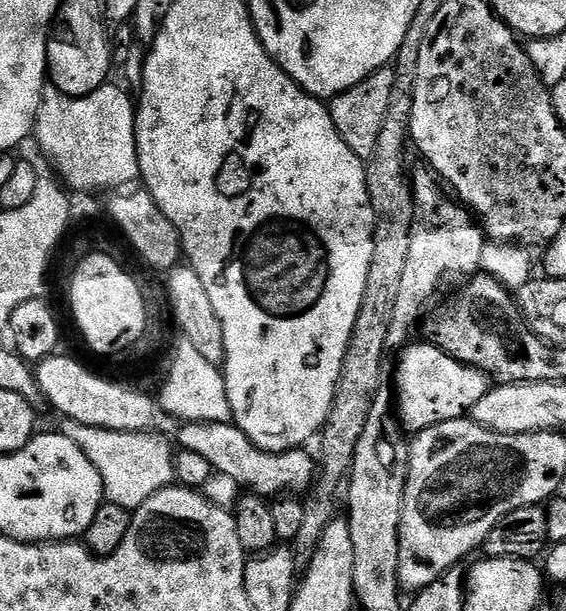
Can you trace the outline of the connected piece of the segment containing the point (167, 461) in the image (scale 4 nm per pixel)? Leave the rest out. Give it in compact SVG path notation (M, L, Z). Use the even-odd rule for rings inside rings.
M66 419L58 423L58 432L73 439L73 443L81 447L89 463L97 467L97 475L101 475L103 484L103 496L112 505L120 505L134 511L141 503L145 503L145 499L149 499L157 491L168 488L175 481L173 445L166 436L157 433L109 431Z

